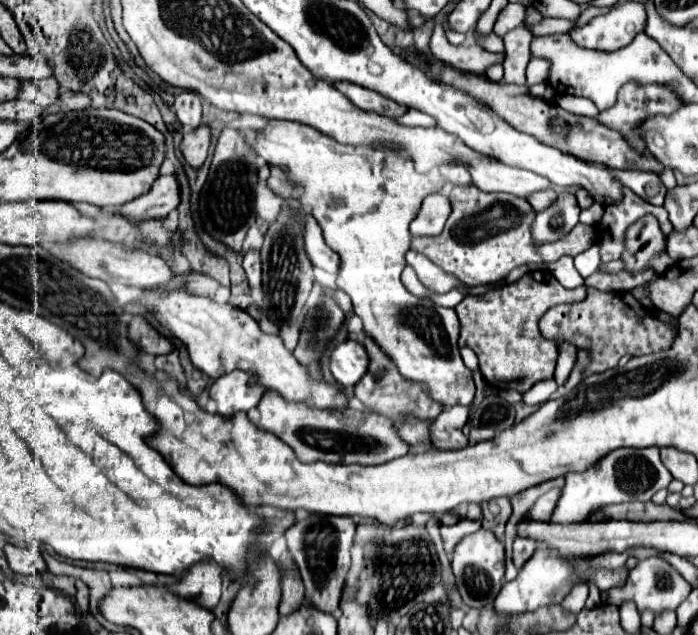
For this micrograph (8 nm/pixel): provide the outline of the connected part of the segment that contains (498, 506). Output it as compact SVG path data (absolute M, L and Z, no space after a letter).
M500 497L500 499L492 499L492 501L486 501L480 505L482 507L482 513L484 513L484 519L482 519L482 527L490 529L490 527L496 527L494 533L498 539L504 537L504 525L508 521L508 517L512 515L512 507L510 507L510 501L506 497Z

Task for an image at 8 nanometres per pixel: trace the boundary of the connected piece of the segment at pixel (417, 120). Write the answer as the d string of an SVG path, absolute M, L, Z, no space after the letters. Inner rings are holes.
M409 108L408 111L401 117L398 117L397 122L403 125L417 125L423 127L436 126L436 121L429 115L422 113L413 108Z

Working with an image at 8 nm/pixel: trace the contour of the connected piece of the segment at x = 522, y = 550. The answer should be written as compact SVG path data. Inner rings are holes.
M516 537L514 541L514 553L512 553L512 561L516 565L516 569L520 569L536 551L536 541L532 541L530 537Z

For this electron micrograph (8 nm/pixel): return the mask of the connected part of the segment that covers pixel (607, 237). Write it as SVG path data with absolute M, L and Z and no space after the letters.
M624 189L624 199L620 203L610 203L605 208L602 220L599 222L596 232L596 244L600 247L602 261L614 261L620 259L624 253L624 237L628 231L628 225L634 225L638 217L654 215L660 223L662 233L668 237L672 233L672 225L668 221L668 211L664 207L654 207L648 201L640 199L634 191Z

